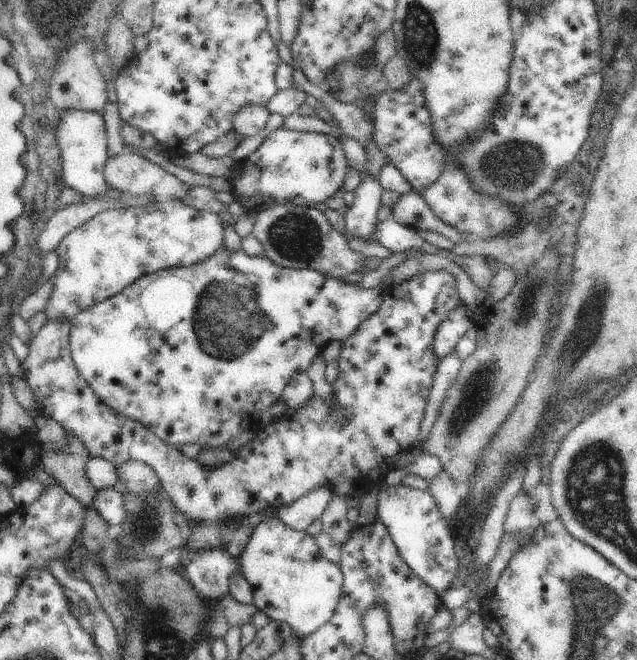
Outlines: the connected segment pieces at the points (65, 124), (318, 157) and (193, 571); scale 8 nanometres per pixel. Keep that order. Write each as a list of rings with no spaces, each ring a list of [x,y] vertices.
[[[64,110],[60,112],[60,125],[57,126],[56,144],[62,154],[62,178],[66,186],[74,188],[78,194],[93,199],[96,196],[104,198],[110,189],[104,178],[106,166],[108,136],[104,118],[100,112],[82,110]]]
[[[280,127],[272,131],[248,158],[234,165],[228,180],[233,183],[232,193],[238,199],[242,196],[252,198],[260,194],[260,196],[270,196],[277,204],[316,207],[320,202],[325,203],[328,198],[332,198],[344,186],[349,165],[341,142],[332,134],[292,132]]]
[[[225,547],[200,550],[190,558],[184,573],[202,600],[218,602],[229,594],[229,578],[240,570],[238,557],[230,556]]]

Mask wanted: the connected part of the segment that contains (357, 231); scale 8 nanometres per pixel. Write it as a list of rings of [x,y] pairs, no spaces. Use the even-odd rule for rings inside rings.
[[[368,174],[364,176],[361,184],[354,190],[352,206],[344,214],[344,232],[348,236],[373,239],[383,193],[383,188],[377,180]]]

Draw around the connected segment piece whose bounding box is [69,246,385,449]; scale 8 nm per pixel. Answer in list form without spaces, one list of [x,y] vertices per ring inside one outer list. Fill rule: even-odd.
[[[224,246],[214,256],[210,256],[210,259],[200,264],[186,268],[166,268],[160,272],[142,276],[113,298],[108,298],[81,311],[70,320],[72,324],[69,336],[70,353],[78,373],[84,378],[89,388],[92,388],[94,394],[104,402],[104,405],[118,412],[120,416],[138,420],[160,440],[170,442],[171,445],[200,444],[203,449],[218,448],[222,445],[226,446],[230,440],[238,438],[248,428],[256,427],[262,414],[278,401],[290,382],[290,378],[296,372],[307,372],[314,358],[322,354],[330,342],[347,340],[348,336],[352,336],[360,324],[364,323],[364,320],[378,311],[383,302],[384,291],[381,285],[374,288],[360,288],[358,283],[348,284],[340,278],[322,275],[310,268],[280,267],[265,255],[252,257],[248,256],[242,248],[236,252],[230,252]],[[220,340],[222,342],[228,340],[230,344],[224,346]]]

